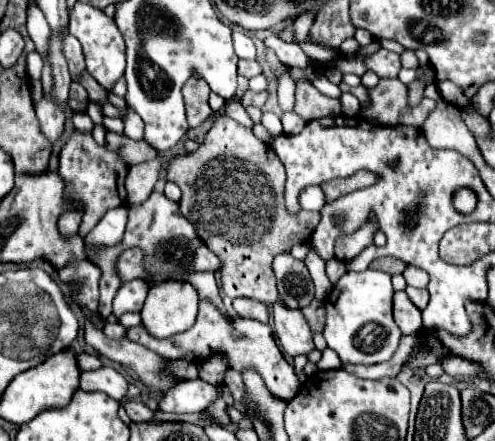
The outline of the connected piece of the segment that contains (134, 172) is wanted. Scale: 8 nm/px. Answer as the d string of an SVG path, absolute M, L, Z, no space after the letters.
M158 160L130 168L130 172L126 176L128 206L136 206L136 204L142 204L144 200L148 200L148 196L154 190L154 184L158 180L160 168L162 168L162 164Z

